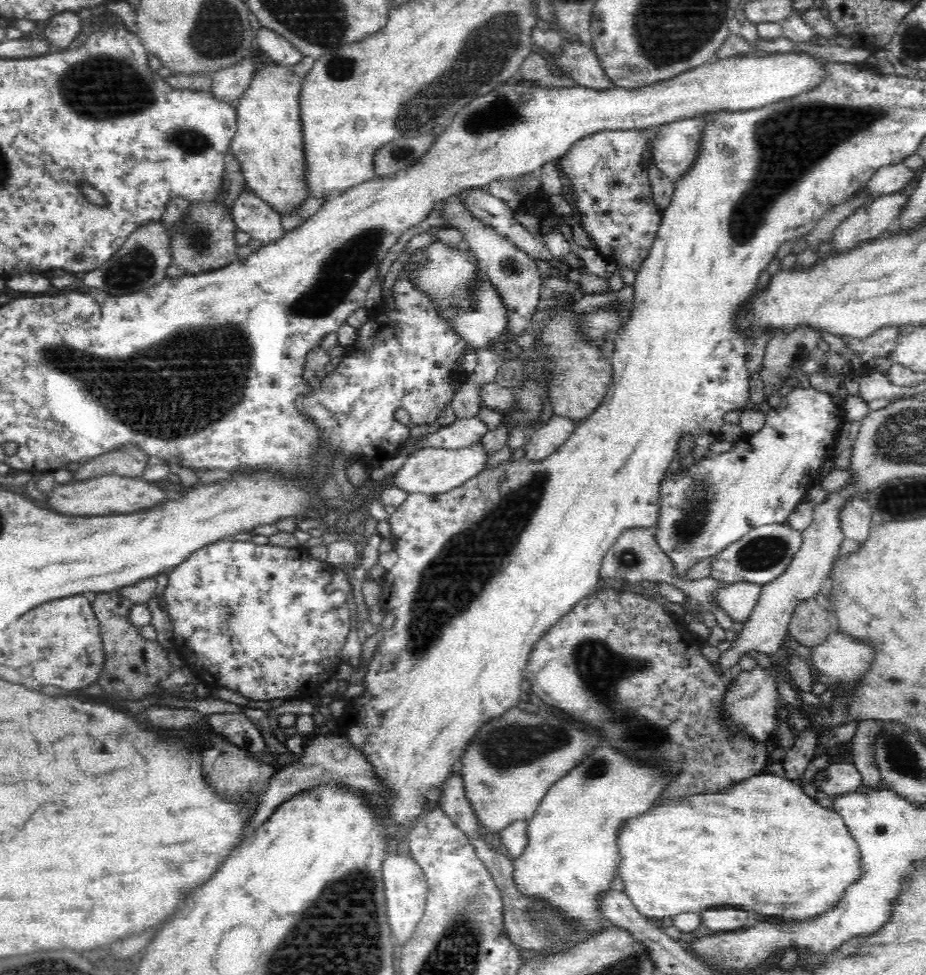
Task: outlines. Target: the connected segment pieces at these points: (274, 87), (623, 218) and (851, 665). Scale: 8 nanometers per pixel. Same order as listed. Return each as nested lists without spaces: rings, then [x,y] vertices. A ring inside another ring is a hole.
[[[266,63],[236,102],[237,132],[230,151],[241,164],[245,186],[278,214],[296,211],[310,198],[305,161],[305,130],[301,123],[302,83],[288,66]]]
[[[661,125],[638,130],[604,130],[586,136],[574,143],[569,151],[558,159],[556,166],[570,180],[572,191],[568,197],[581,226],[588,236],[592,236],[592,241],[596,242],[596,250],[626,268],[640,268],[649,255],[661,224],[662,217],[652,197],[647,165],[642,161],[644,150],[650,148],[660,128]]]
[[[834,632],[826,642],[816,644],[810,650],[811,666],[836,681],[854,682],[864,674],[862,668],[870,664],[870,646],[842,638]]]

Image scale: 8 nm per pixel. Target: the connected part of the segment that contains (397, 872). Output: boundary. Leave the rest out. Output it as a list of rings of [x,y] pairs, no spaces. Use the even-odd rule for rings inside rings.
[[[405,849],[396,855],[387,856],[382,865],[382,876],[386,893],[387,923],[394,935],[396,946],[400,947],[404,945],[419,921],[422,920],[429,884],[421,865]]]

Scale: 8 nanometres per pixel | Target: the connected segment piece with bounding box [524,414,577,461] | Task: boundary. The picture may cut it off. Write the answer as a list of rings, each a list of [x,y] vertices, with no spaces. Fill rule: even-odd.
[[[552,415],[549,421],[533,431],[525,443],[525,454],[529,460],[540,461],[558,447],[576,430],[577,423],[564,416]]]

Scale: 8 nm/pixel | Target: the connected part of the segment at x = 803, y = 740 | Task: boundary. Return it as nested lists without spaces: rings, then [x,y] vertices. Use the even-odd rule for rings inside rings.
[[[804,732],[787,751],[784,762],[785,777],[788,780],[798,781],[810,761],[815,758],[816,736],[818,732]]]

